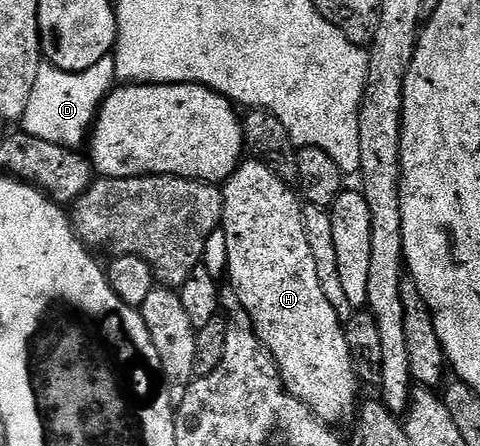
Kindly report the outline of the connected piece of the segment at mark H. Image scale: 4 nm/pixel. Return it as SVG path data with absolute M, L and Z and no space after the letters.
M257 160L243 161L221 187L220 230L223 235L226 233L226 270L230 273L228 286L248 312L256 336L276 360L286 391L301 400L320 421L335 424L341 418L350 420L355 417L360 405L360 383L352 364L343 319L336 308L332 308L328 296L324 296L324 288L316 272L316 259L312 256L312 248L308 248L308 236L302 223L303 203L299 195L290 190L293 189Z

